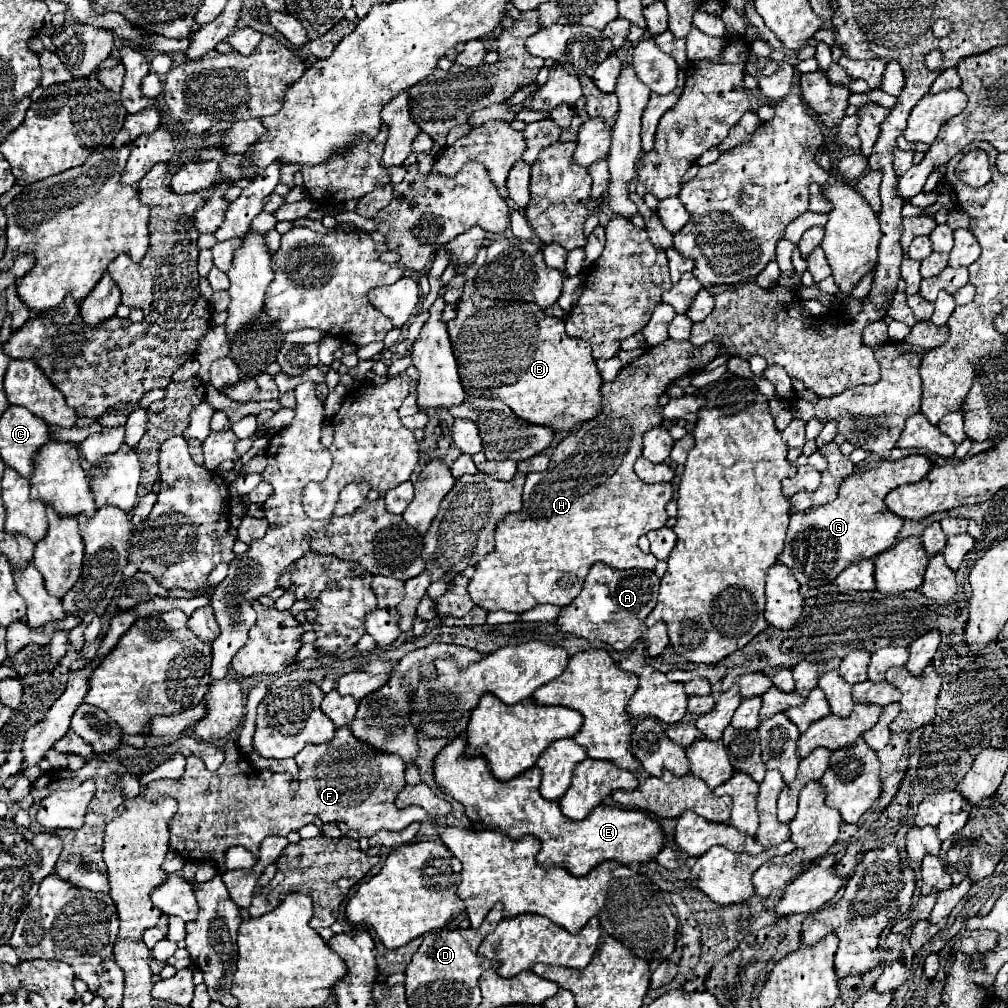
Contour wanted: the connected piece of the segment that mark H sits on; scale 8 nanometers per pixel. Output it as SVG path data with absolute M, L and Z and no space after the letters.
M690 340L650 346L640 358L626 364L612 382L602 384L602 404L604 412L590 422L580 424L576 432L570 432L554 450L552 462L546 472L534 472L526 476L524 484L524 506L518 514L506 514L494 532L494 552L488 552L478 564L476 572L468 582L468 594L476 606L494 612L506 610L522 614L538 604L568 606L576 594L582 590L584 578L592 564L604 562L616 570L654 570L656 556L644 554L638 548L638 538L650 530L666 526L668 514L666 504L672 500L672 484L646 484L634 472L636 458L642 456L642 436L654 426L662 424L658 396L678 380L680 376L690 376L700 372L710 360L722 352L722 340L712 340L704 346L692 346Z

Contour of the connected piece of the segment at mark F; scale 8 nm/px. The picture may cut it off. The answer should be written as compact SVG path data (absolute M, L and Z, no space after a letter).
M348 726L338 728L334 738L316 744L316 746L306 746L296 758L298 762L298 790L290 794L290 784L292 776L288 774L272 774L268 780L258 780L254 774L244 772L244 758L238 756L238 746L234 740L226 742L226 760L224 764L216 770L210 772L206 770L204 762L190 754L186 762L186 772L184 778L180 780L154 780L146 786L146 794L172 794L178 800L178 812L170 820L170 848L174 848L182 858L190 858L194 862L214 862L216 864L216 874L224 874L224 854L232 846L242 846L250 850L256 858L260 852L260 844L266 836L288 836L290 832L300 830L306 824L312 824L316 816L328 824L328 822L346 822L348 828L360 832L360 836L372 836L372 832L378 830L402 830L410 826L412 822L428 822L428 814L418 808L418 806L408 806L404 810L398 810L394 800L399 792L406 785L404 760L400 756L376 752L372 746L364 744L362 740L356 740L352 736L352 730Z

